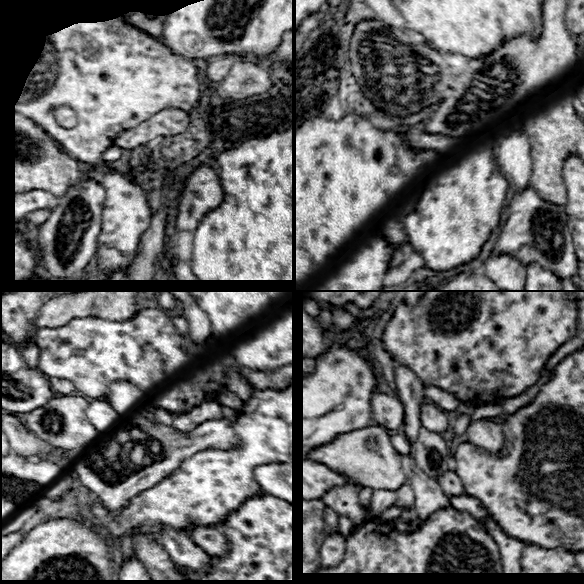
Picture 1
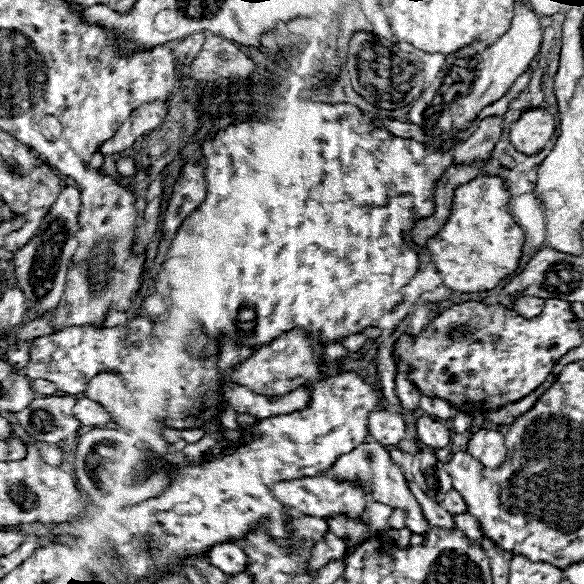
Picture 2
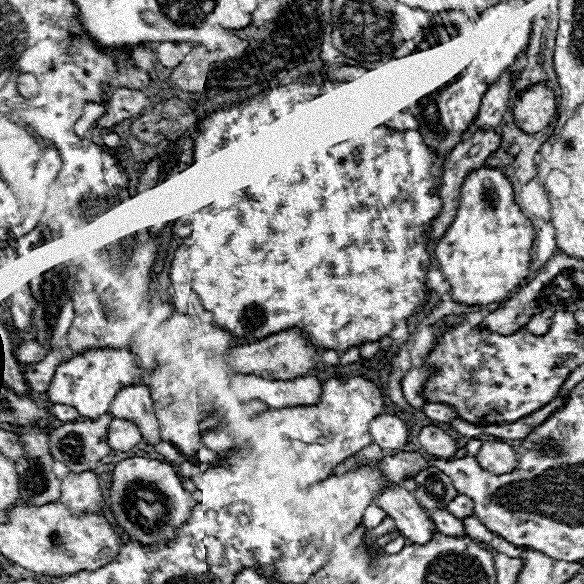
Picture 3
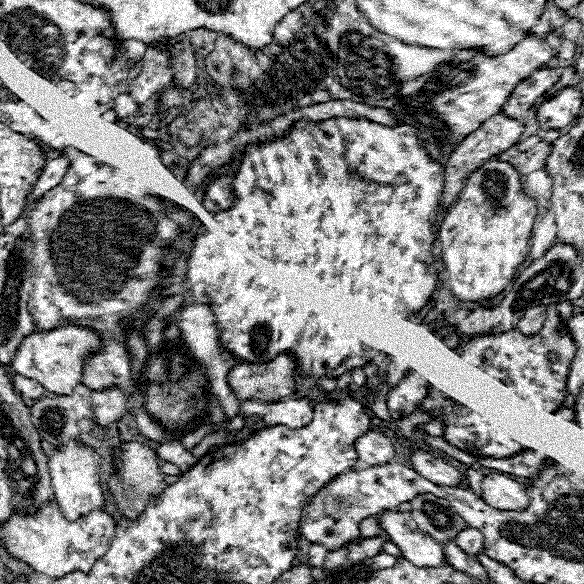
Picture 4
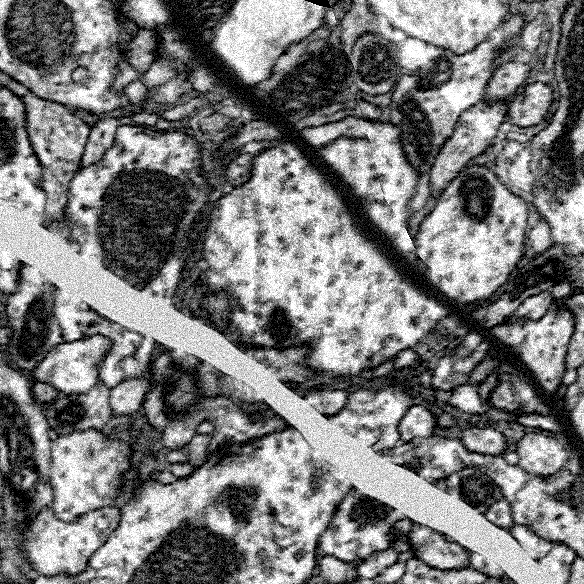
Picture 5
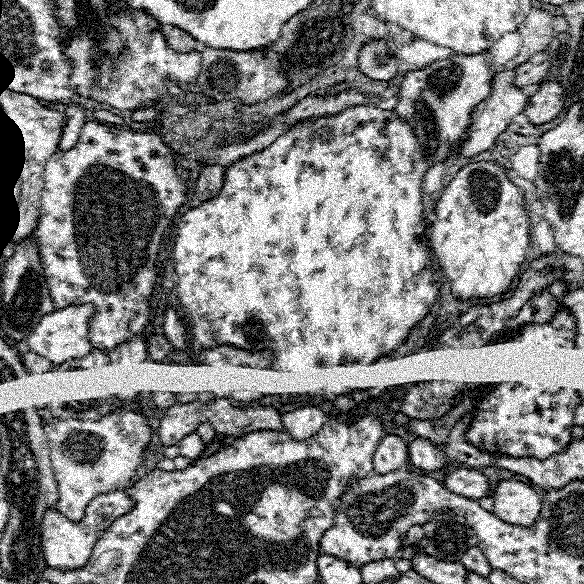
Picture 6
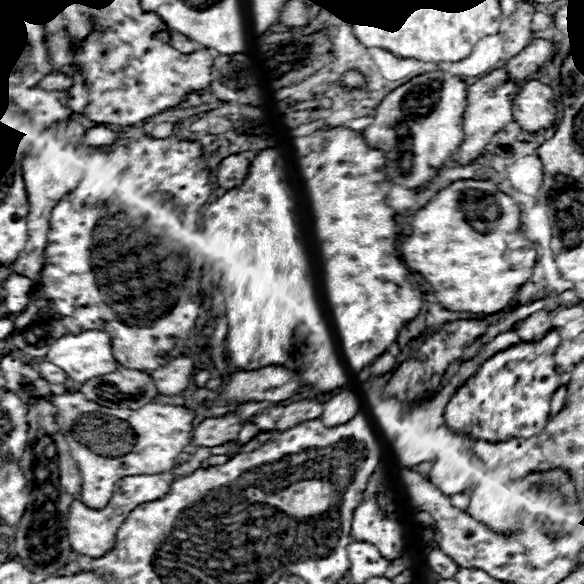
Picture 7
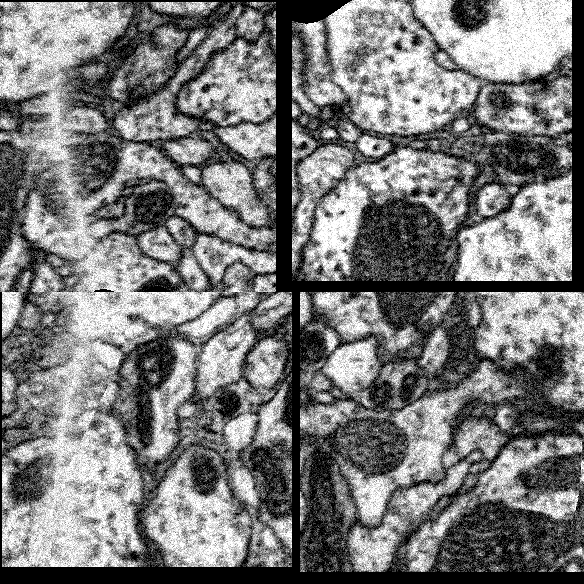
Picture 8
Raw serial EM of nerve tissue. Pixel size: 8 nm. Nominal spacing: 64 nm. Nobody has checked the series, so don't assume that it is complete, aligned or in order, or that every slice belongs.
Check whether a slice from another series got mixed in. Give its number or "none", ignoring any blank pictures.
none

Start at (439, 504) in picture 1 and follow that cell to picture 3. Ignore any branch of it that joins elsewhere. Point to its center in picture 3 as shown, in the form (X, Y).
(445, 522)

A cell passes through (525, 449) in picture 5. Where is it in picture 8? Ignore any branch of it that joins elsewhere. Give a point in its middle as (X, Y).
(228, 181)

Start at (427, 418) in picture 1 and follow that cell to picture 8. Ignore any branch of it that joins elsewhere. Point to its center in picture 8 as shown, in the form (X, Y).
(187, 151)

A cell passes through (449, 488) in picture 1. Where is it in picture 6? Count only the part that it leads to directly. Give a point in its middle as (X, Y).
(474, 560)

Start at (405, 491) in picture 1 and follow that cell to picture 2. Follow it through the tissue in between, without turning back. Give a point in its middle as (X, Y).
(397, 521)

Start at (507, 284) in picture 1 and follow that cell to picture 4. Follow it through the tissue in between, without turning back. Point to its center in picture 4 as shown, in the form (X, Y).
(533, 321)

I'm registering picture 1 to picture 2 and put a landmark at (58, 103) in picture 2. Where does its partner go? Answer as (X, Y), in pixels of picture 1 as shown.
(74, 90)

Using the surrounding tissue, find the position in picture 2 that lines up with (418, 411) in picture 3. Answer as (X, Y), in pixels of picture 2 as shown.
(414, 404)

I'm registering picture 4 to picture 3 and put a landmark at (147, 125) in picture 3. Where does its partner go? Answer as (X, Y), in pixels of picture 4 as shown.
(182, 123)

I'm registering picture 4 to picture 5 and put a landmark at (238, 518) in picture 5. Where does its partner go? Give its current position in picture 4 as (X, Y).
(225, 513)

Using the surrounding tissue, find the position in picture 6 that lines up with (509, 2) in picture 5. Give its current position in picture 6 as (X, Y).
(520, 6)

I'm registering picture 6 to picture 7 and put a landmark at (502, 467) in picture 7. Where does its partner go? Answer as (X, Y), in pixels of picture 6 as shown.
(542, 482)

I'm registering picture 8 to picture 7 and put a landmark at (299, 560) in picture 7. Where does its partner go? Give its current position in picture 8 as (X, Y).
(578, 540)

